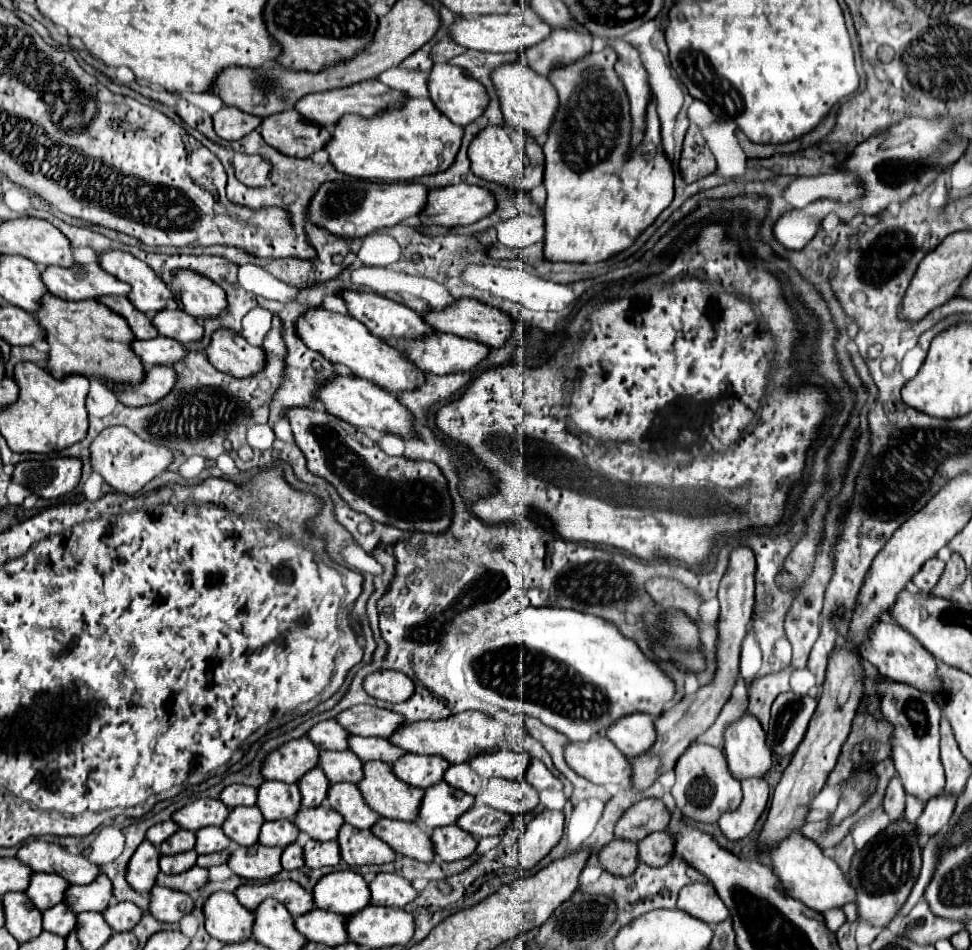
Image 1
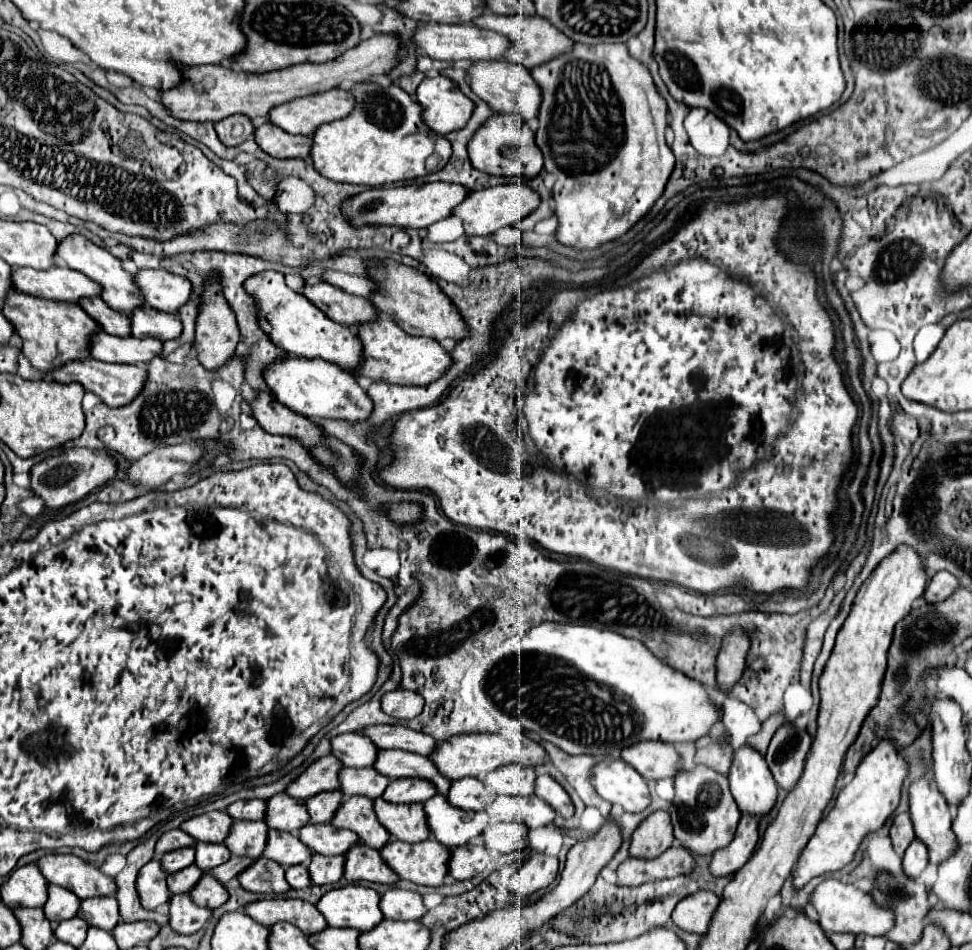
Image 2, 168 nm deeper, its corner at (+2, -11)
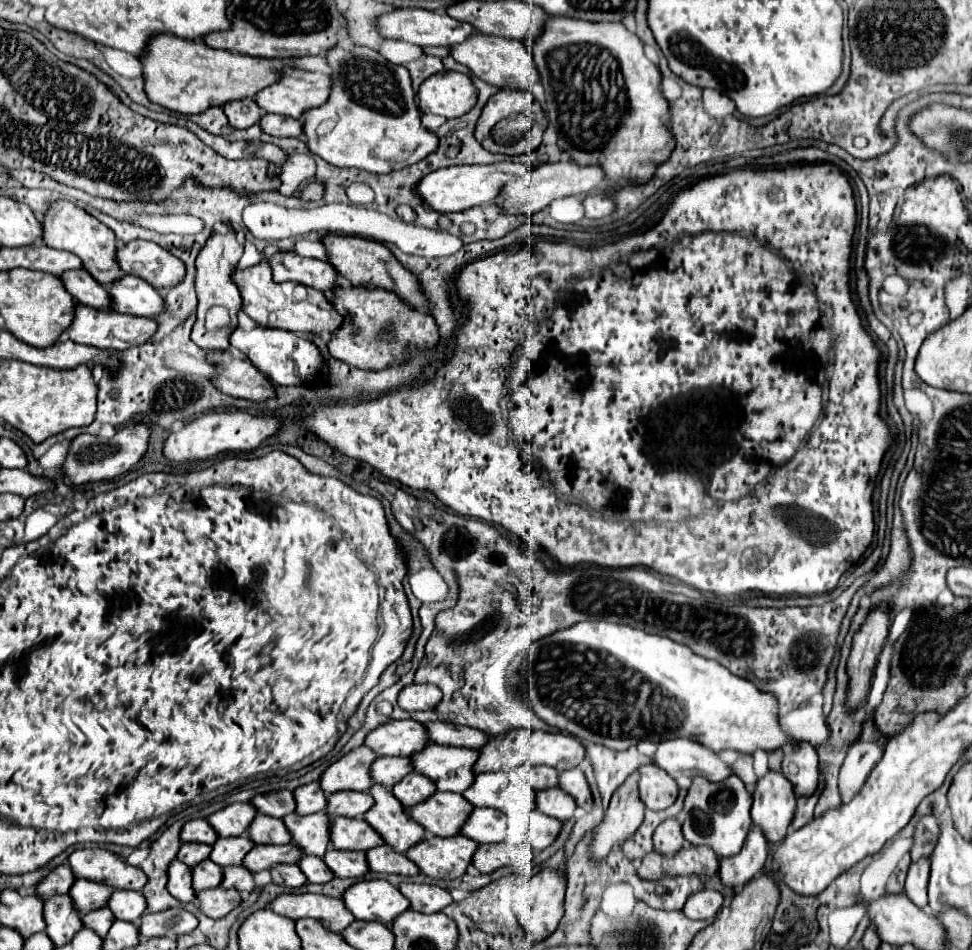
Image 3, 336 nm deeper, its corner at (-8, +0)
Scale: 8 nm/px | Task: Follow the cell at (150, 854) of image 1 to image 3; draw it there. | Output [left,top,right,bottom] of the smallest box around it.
[167,860,195,902]

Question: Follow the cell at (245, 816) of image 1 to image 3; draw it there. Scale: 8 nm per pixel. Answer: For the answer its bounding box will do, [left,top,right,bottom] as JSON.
[247,814,291,844]

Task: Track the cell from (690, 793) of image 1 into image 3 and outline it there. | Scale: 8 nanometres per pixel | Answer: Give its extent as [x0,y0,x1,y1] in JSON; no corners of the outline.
[679,774,751,858]

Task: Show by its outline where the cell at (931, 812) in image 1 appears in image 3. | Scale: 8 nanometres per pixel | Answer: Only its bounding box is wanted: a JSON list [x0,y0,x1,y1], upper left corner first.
[905,858,929,908]

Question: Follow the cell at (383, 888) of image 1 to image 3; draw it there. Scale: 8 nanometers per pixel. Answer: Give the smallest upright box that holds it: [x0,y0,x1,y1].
[399,882,451,912]

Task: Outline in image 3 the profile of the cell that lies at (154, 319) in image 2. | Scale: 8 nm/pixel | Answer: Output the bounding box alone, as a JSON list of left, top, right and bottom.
[109,276,165,318]

